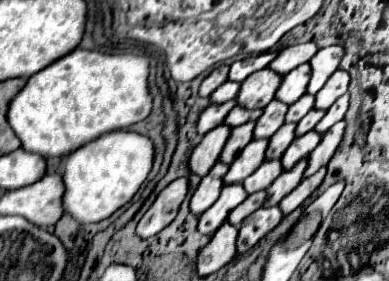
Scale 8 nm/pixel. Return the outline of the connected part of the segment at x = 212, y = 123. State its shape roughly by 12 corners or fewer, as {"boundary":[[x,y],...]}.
{"boundary":[[237,101],[209,105],[197,123],[201,135],[221,125]]}

